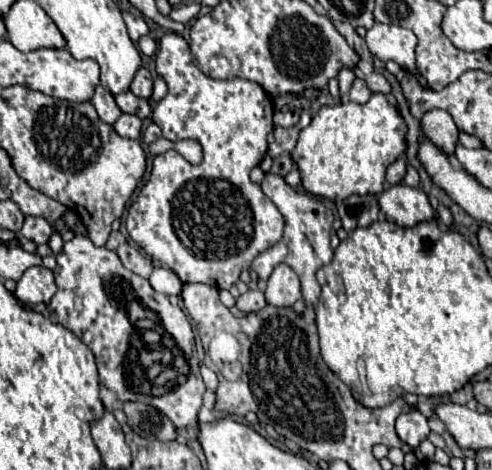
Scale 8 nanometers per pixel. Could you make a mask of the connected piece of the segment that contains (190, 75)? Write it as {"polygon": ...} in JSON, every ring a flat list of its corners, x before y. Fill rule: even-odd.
{"polygon":[[164,33,156,51,156,73,166,81,168,93,152,109,152,121,162,129,162,137,170,141,196,139,204,149,200,165,190,165,174,149,154,157,150,179,140,189,136,201,128,209,126,229,136,245,152,259,174,269,182,283,206,283,218,289,230,289,240,271,250,267,252,259,276,245,282,239,284,219,276,205,262,193,260,185,252,183,250,171,266,155,266,137,274,129,274,101,258,85,248,79,218,81,206,77,194,63,190,45,178,33]]}

